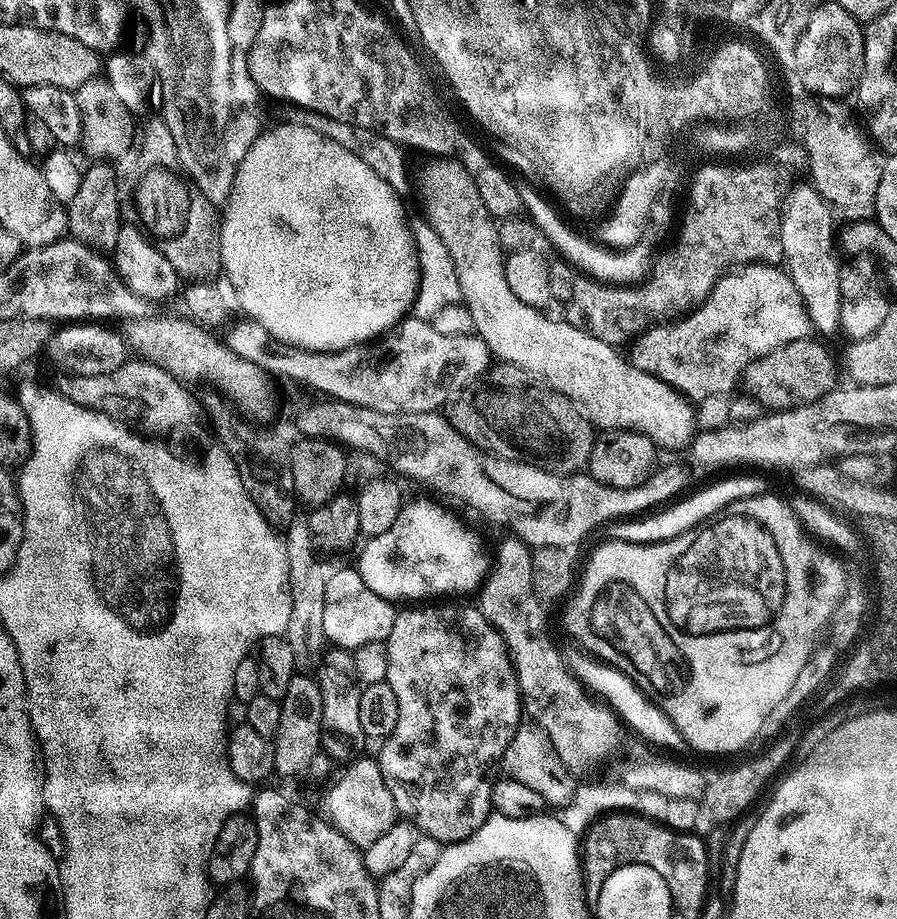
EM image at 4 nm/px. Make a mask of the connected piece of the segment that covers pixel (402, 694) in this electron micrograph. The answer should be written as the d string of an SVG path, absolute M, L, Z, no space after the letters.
M408 606L397 611L394 624L390 626L390 634L384 641L384 665L386 666L386 680L390 690L394 690L394 699L398 702L398 720L394 722L394 730L379 745L378 759L382 778L386 790L390 790L390 798L396 807L397 817L403 818L420 836L429 836L440 845L457 844L460 840L470 838L482 822L492 812L493 777L488 777L488 771L499 765L504 759L506 746L514 738L517 728L522 723L522 701L520 687L516 681L516 670L512 666L512 657L508 655L508 648L493 624L482 615L475 617L476 624L460 608L428 608L432 606Z

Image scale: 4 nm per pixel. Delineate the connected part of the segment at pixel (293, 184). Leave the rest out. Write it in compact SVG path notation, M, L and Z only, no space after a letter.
M280 122L277 128L261 131L260 136L254 142L254 146L250 146L250 154L246 154L246 158L242 158L240 164L235 165L234 175L232 178L232 189L227 200L222 205L222 215L218 220L218 231L220 234L220 266L222 269L223 279L228 279L230 287L236 291L236 300L240 303L240 308L245 317L254 322L258 322L264 329L272 335L276 340L281 340L284 344L289 344L294 348L304 348L307 352L337 352L338 350L346 350L352 348L356 344L369 343L389 332L409 315L408 307L415 305L418 300L420 291L420 263L416 257L416 243L412 240L412 230L410 227L409 217L404 217L404 204L400 201L401 193L397 189L389 187L388 183L380 177L376 172L370 170L362 158L358 158L358 154L350 154L350 150L346 150L346 146L338 146L338 142L330 142L330 138L326 138L322 134L318 134L318 130L310 130L310 126L298 126L297 124L289 124Z

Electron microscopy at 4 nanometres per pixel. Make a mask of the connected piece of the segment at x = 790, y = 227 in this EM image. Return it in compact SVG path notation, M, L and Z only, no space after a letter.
M799 184L793 191L787 193L785 205L781 209L781 221L784 223L782 234L784 239L780 242L781 259L785 271L794 282L795 289L802 297L804 305L807 308L807 314L812 320L813 325L820 326L830 320L835 321L839 317L840 311L840 273L841 267L838 266L832 249L834 242L828 239L828 213L825 210L826 205L818 200L816 192L809 189L805 184Z

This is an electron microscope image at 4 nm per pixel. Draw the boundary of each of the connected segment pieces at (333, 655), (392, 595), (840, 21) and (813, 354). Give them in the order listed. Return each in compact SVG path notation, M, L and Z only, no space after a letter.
M333 647L325 651L323 663L315 669L314 679L318 690L322 694L322 726L324 731L320 734L320 746L323 755L332 760L351 762L357 759L359 750L366 744L366 737L358 719L358 698L360 688L358 681L349 665L352 663L351 651Z
M414 500L403 503L394 523L384 534L369 537L359 549L356 569L362 582L374 594L386 598L393 604L405 602L428 602L438 596L475 593L482 585L491 569L492 560L481 538L466 528L459 518L444 507L430 500Z
M834 2L821 3L820 8L814 10L806 30L802 30L802 38L798 38L794 57L795 64L796 72L800 75L801 82L804 83L803 91L805 93L821 98L838 98L843 94L844 88L848 88L848 84L856 87L860 82L864 65L864 30L861 21L846 14L846 10L842 10L842 6L838 6Z
M815 339L792 340L788 344L778 346L778 350L770 350L762 358L750 361L742 371L742 381L744 380L743 391L747 393L764 410L772 412L784 412L787 408L797 408L803 404L809 404L832 390L832 360L828 357L828 352L820 344L815 344Z

